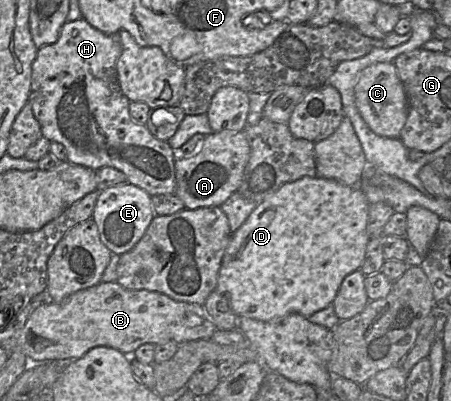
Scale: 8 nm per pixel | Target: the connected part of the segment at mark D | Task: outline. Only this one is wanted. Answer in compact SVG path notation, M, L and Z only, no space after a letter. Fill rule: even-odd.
M304 177L294 182L283 184L278 190L258 203L246 221L232 233L228 246L223 255L215 290L226 296L235 315L259 321L271 321L292 313L309 318L314 313L325 309L333 303L343 279L356 270L360 270L370 241L366 227L370 203L359 187L346 186L332 179L321 177Z

